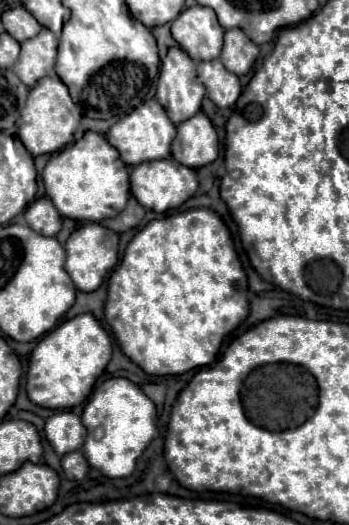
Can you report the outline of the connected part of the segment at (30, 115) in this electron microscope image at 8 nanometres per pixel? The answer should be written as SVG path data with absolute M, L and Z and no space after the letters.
M44 76L28 92L26 108L22 110L22 116L20 116L18 134L20 134L22 144L26 146L26 150L32 156L52 154L52 152L58 152L60 148L64 148L72 140L74 130L78 128L82 116L82 112L72 102L68 88L62 84L62 80L56 76Z

